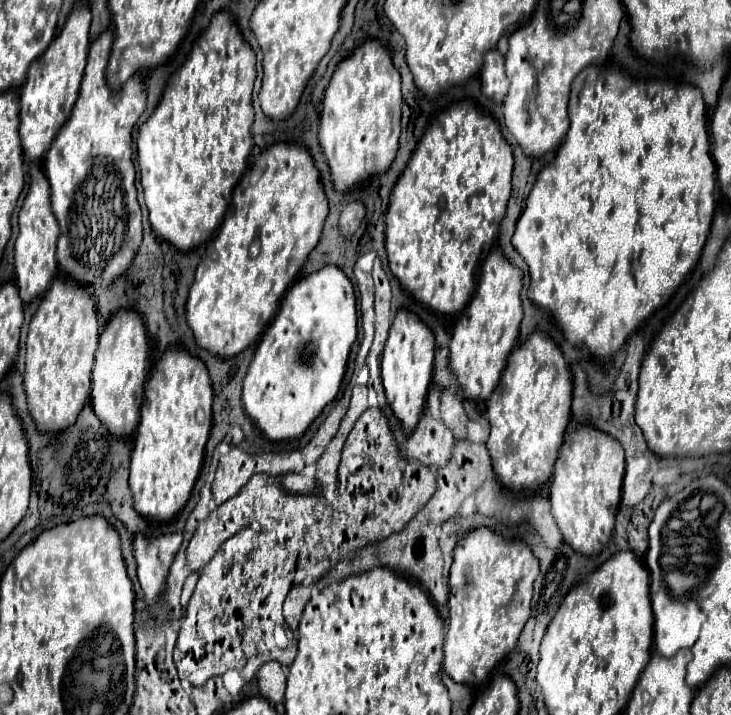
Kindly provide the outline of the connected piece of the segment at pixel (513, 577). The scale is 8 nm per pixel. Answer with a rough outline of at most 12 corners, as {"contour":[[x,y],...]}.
{"contour":[[488,526],[450,568],[444,672],[484,684],[530,616],[540,564]]}

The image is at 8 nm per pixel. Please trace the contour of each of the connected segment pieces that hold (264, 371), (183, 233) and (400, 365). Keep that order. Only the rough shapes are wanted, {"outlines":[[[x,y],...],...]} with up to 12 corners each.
{"outlines":[[[326,266],[286,292],[242,390],[266,438],[336,398],[356,296]],[[218,10],[138,130],[152,230],[188,252],[252,150],[256,54]],[[400,308],[382,352],[388,404],[406,430],[424,410],[434,334]]]}

